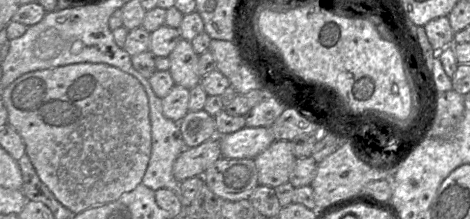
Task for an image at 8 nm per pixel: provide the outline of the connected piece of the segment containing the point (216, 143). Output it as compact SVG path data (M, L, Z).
M215 136L196 147L185 148L173 164L173 175L179 182L203 176L221 156L219 136Z

